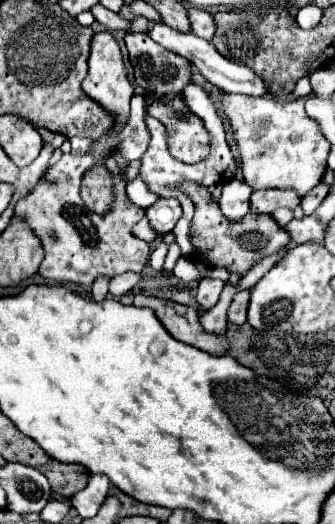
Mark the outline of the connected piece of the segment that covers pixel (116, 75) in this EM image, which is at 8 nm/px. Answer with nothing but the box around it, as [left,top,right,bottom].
[82,31,134,133]

